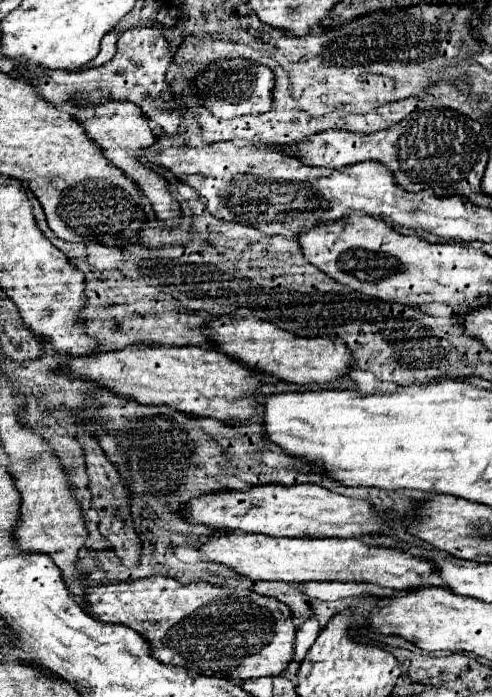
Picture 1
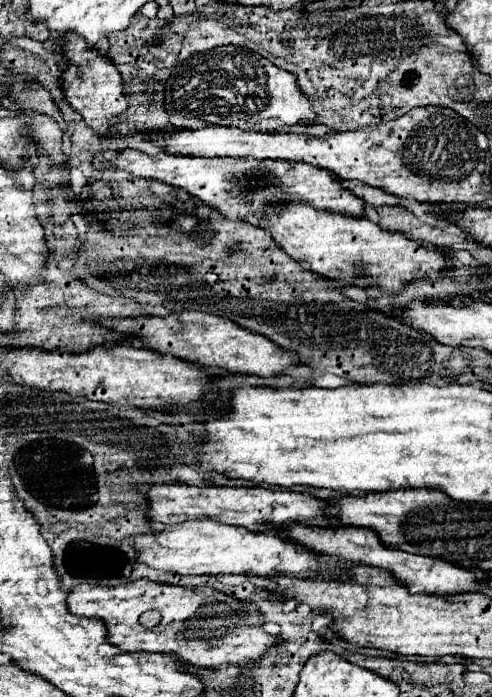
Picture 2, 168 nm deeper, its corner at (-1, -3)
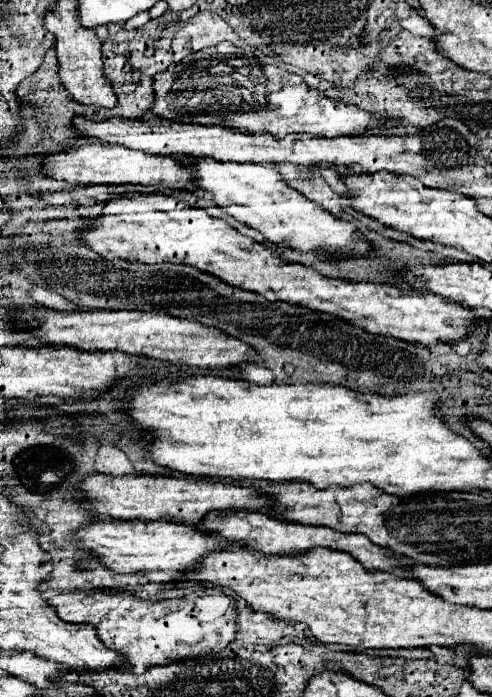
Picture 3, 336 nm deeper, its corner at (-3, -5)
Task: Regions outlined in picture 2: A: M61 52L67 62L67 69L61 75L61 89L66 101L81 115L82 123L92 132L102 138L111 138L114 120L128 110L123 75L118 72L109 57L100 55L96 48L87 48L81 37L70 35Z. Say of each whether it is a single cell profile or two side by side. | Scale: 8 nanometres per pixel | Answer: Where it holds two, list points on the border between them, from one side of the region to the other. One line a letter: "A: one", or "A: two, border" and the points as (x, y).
A: one

